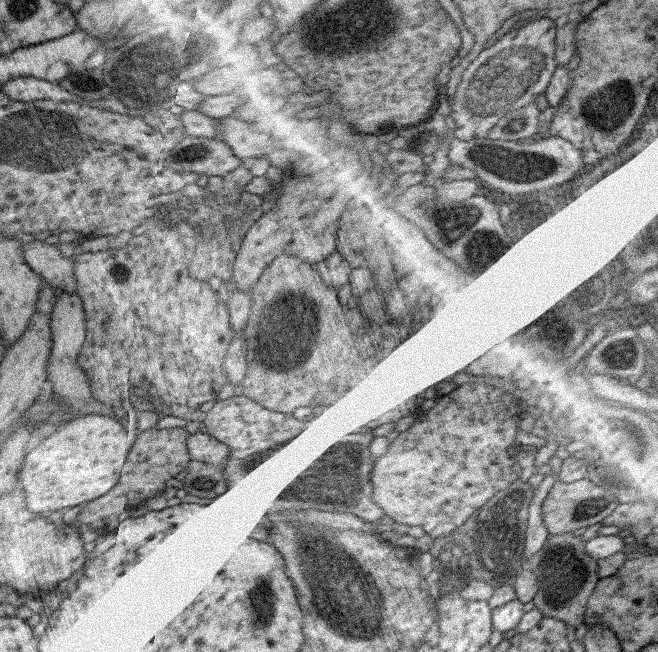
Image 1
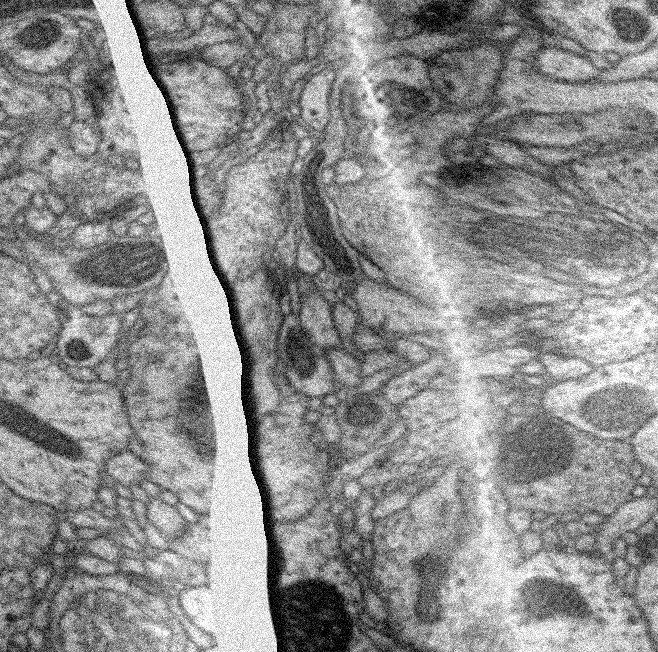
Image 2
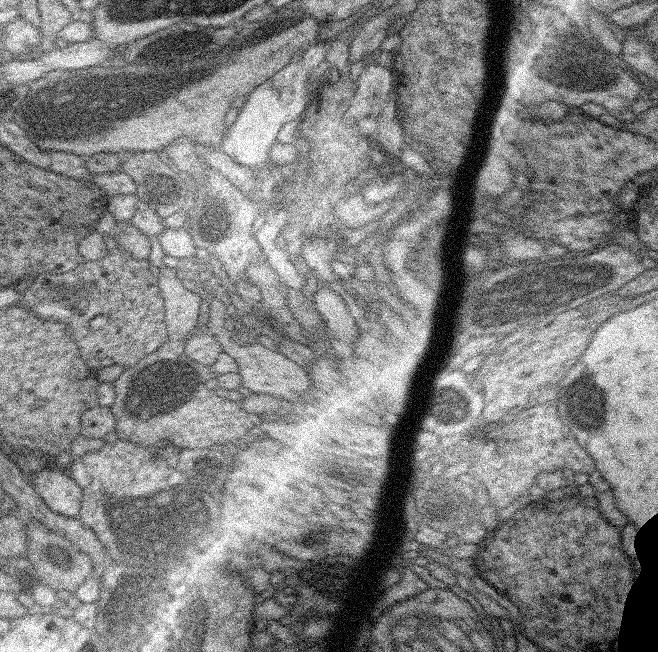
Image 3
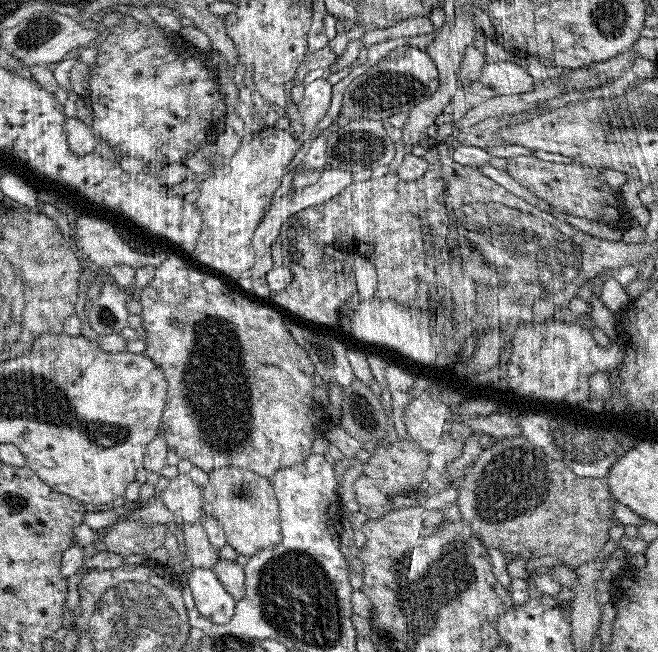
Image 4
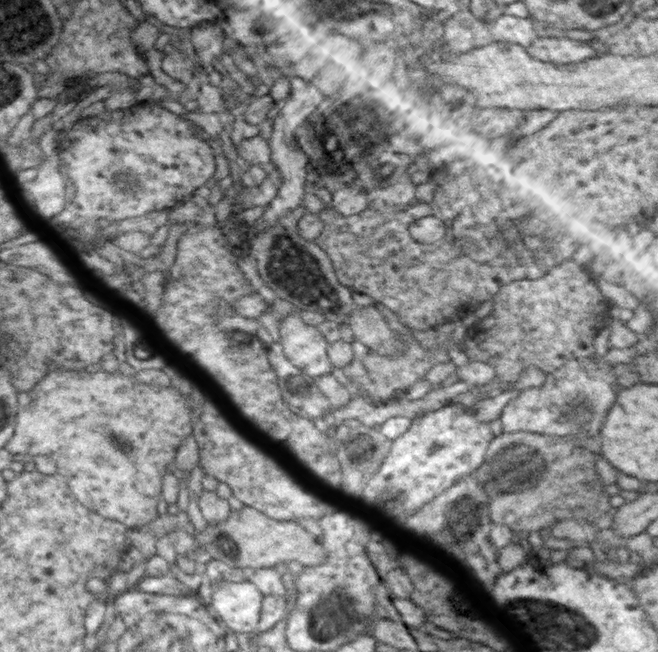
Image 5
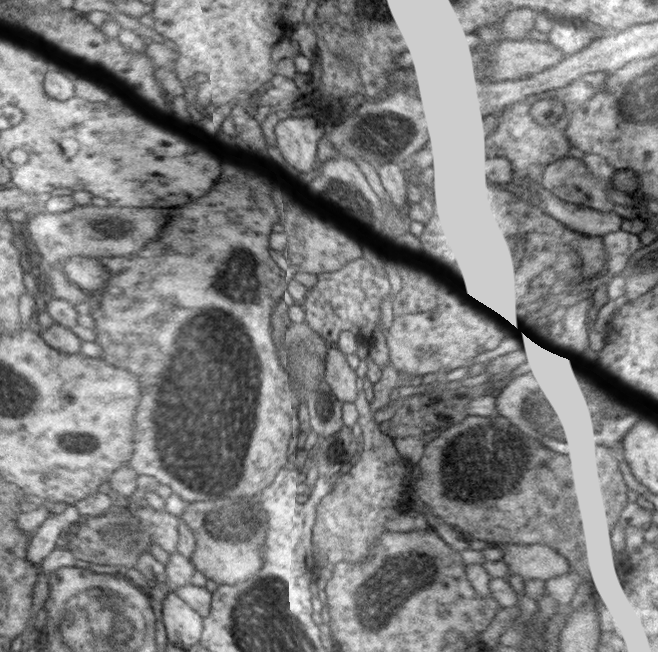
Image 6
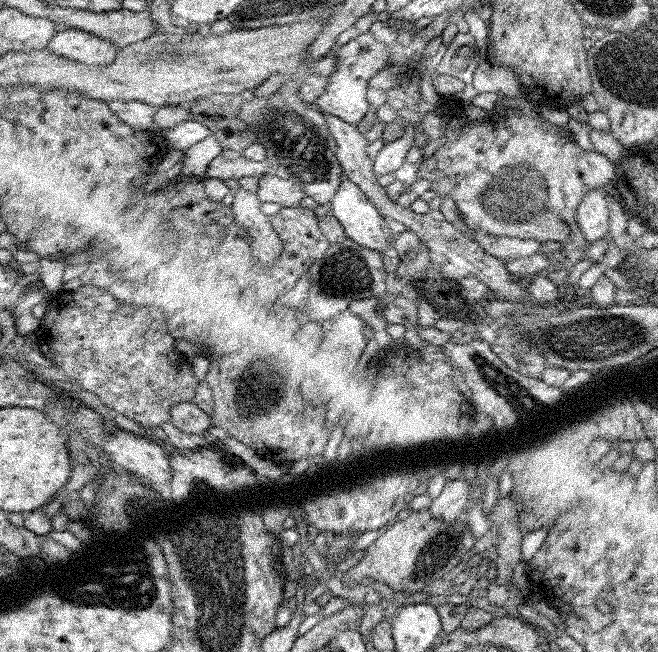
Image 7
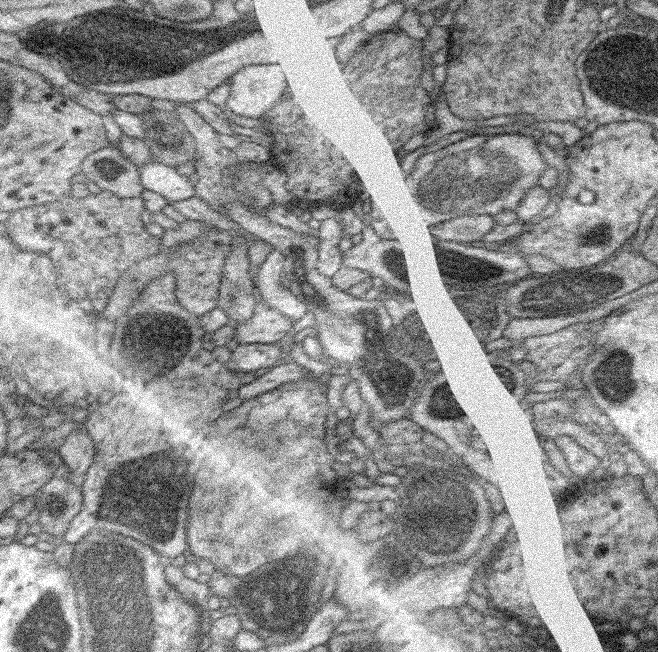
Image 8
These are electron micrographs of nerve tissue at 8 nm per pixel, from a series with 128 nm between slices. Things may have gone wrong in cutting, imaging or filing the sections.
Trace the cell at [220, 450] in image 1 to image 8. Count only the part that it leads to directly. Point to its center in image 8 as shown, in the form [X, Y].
[78, 451]

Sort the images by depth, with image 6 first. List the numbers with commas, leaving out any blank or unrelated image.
6, 4, 2, 5, 7, 3, 8, 1

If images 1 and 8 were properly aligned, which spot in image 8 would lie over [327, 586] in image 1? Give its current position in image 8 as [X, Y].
[108, 625]

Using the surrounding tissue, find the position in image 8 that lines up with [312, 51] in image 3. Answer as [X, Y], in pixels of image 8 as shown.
[361, 16]

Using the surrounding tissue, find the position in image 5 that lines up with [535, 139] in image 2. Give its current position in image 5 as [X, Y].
[503, 130]

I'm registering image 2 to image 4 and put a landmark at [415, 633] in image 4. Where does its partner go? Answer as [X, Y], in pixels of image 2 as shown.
[433, 595]

